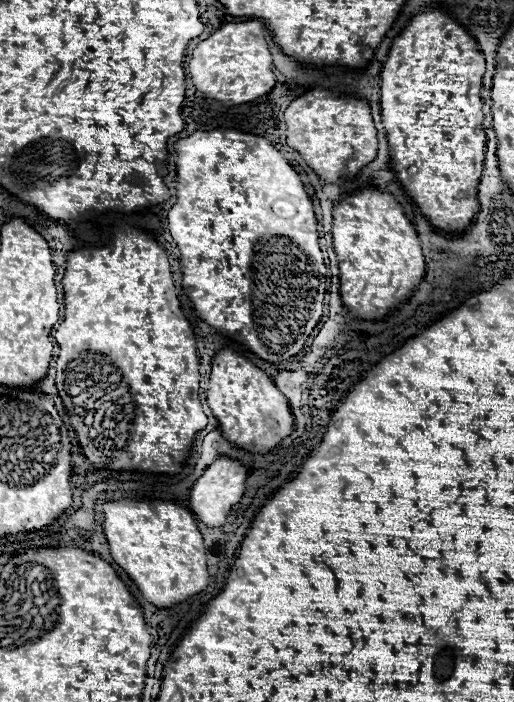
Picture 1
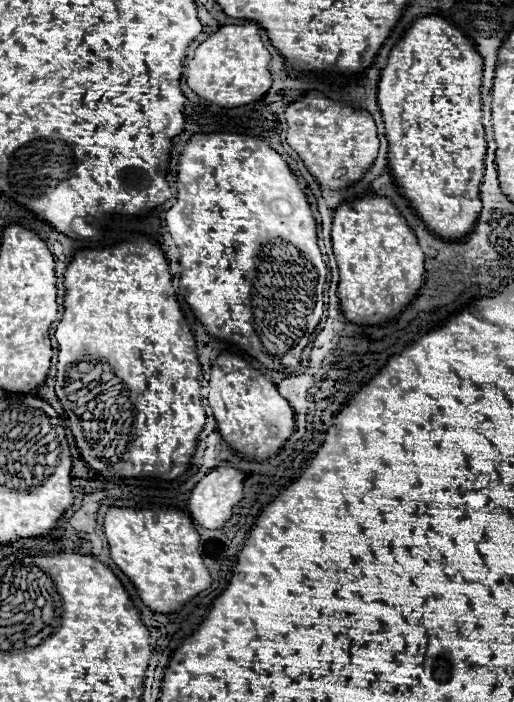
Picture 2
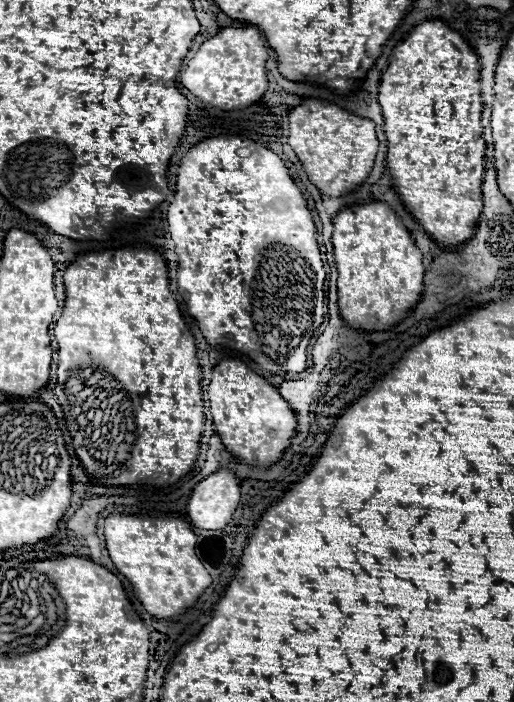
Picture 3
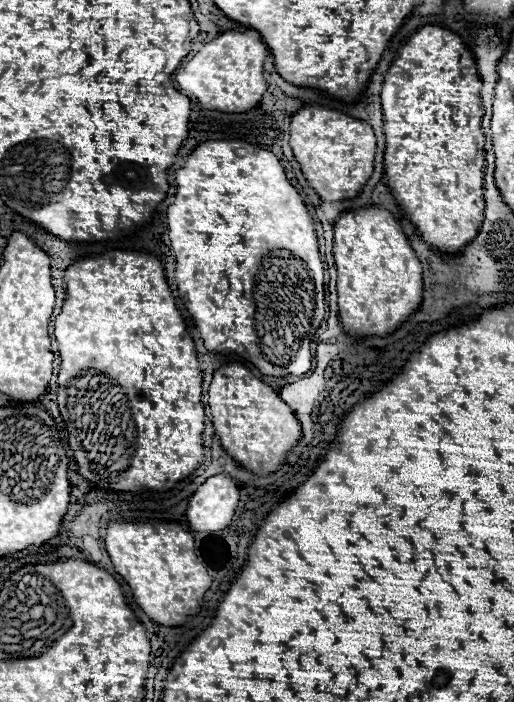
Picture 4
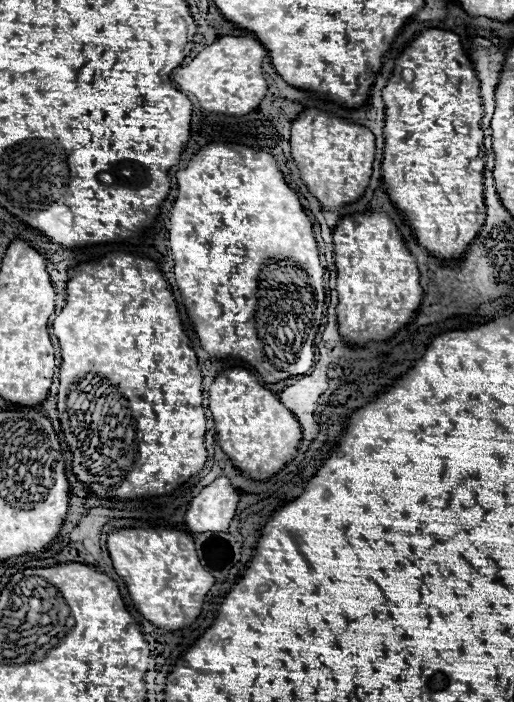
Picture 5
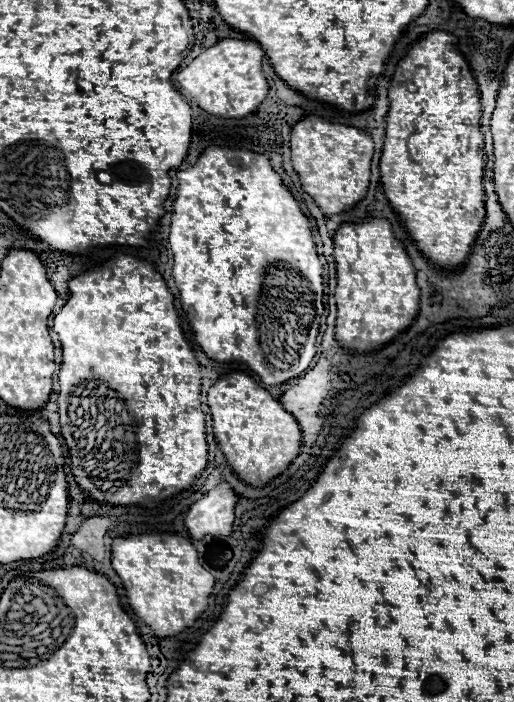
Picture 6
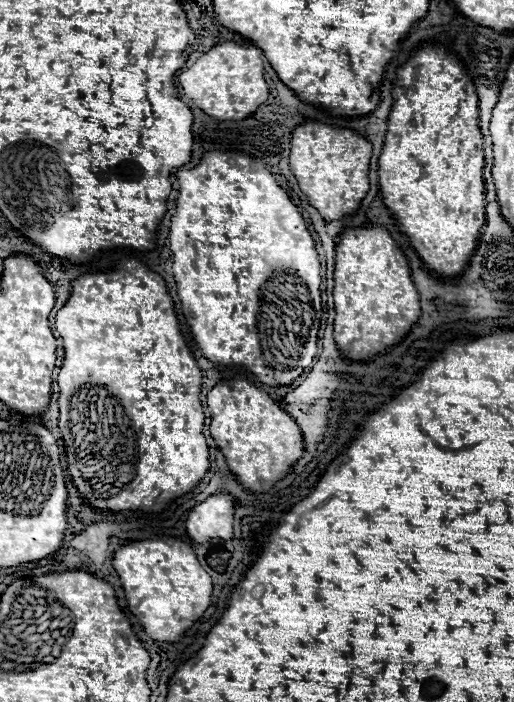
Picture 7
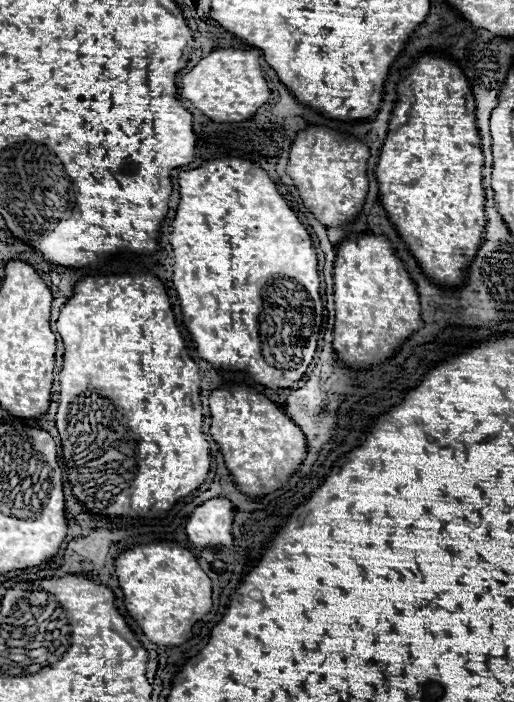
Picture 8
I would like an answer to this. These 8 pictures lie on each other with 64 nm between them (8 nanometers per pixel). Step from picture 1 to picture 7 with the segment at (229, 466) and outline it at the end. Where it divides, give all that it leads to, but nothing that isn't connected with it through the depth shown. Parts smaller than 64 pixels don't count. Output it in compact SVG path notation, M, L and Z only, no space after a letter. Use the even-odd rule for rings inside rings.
M224 490L198 502L188 512L188 518L186 518L188 536L198 544L210 538L230 540L232 522L234 522L234 506L236 506L236 500Z

